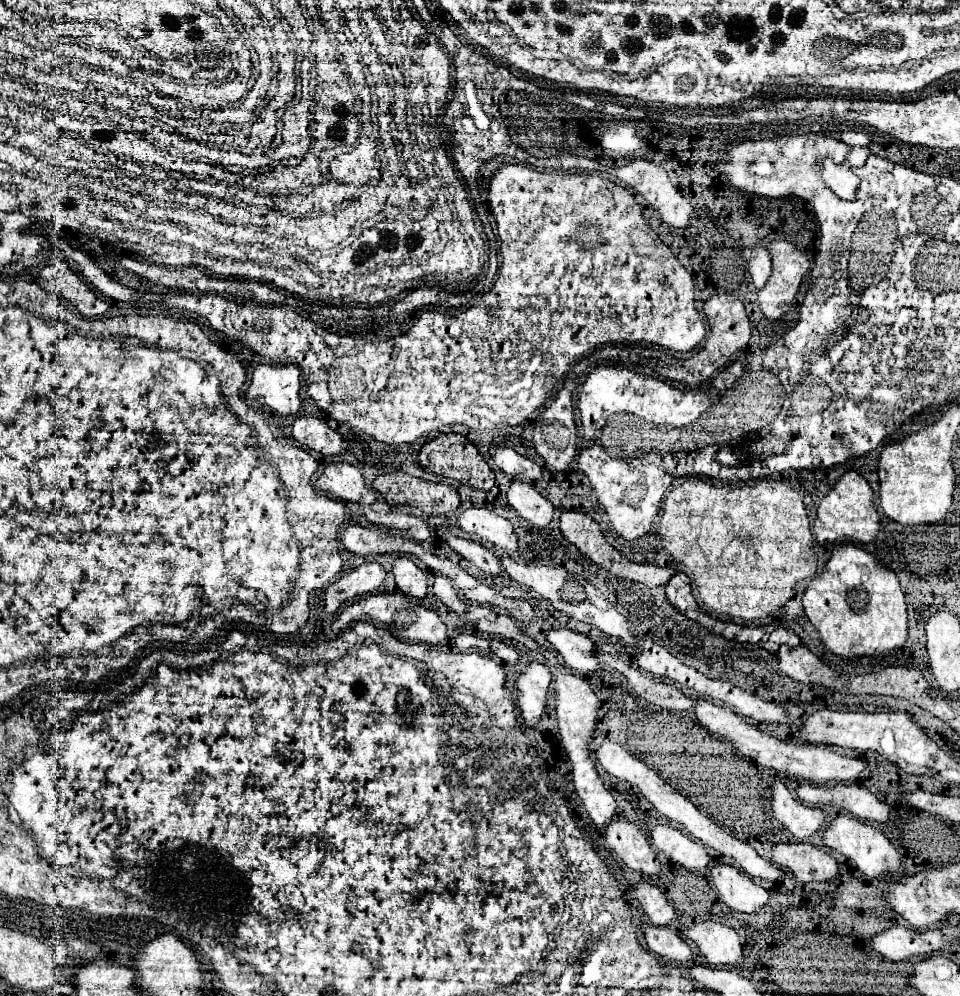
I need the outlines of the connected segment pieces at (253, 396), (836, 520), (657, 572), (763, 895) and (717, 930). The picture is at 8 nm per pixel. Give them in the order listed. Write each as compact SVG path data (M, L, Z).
M256 364L246 398L270 406L278 414L298 414L302 406L298 390L300 370L294 364Z
M846 472L836 484L834 488L824 496L824 500L820 502L818 510L816 510L816 520L814 520L814 536L818 538L820 544L832 544L844 538L852 538L858 542L872 542L878 534L880 528L880 516L874 508L874 492L870 488L870 484L866 482L864 476L860 476L858 472Z
M628 562L626 566L626 576L630 580L636 580L644 586L656 588L656 586L664 586L670 576L676 574L676 570L672 568L660 568L656 564L638 564L638 562Z
M714 864L710 868L710 880L724 904L736 912L752 914L768 902L766 888L754 884L748 876L728 864Z
M718 922L694 924L686 936L700 948L710 966L736 966L744 960L744 948L736 930Z

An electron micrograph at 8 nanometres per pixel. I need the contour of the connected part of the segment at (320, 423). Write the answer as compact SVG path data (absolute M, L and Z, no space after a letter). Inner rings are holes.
M300 416L292 424L294 438L322 456L336 456L346 450L346 440L332 430L324 420L312 416Z

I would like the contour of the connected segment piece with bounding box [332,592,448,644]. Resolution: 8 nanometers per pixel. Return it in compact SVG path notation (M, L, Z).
M400 592L394 594L372 594L364 596L360 600L353 602L342 610L332 624L333 632L341 632L354 622L367 621L374 624L386 626L394 636L400 640L410 640L410 642L428 642L428 644L440 644L448 636L448 626L424 604L420 604L414 598L408 598Z

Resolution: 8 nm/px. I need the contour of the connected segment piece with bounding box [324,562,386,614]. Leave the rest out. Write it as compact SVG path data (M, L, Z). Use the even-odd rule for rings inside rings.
M364 562L362 566L354 568L340 580L328 586L325 592L324 610L333 614L340 610L340 606L347 601L352 601L355 597L376 590L382 580L384 580L384 568L378 562Z

